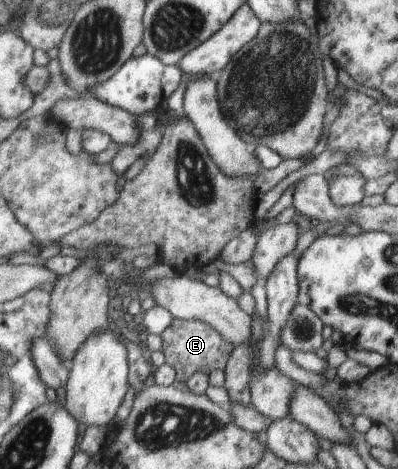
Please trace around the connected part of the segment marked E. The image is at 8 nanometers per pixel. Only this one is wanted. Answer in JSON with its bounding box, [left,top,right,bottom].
[161,319,234,383]

